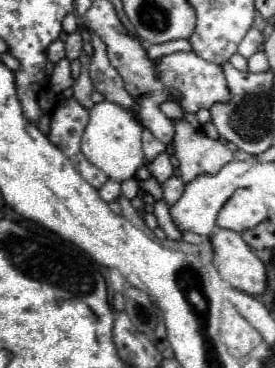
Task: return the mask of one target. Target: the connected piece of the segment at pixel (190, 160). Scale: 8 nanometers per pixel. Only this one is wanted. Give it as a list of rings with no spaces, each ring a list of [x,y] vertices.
[[[186,113],[174,123],[174,157],[178,159],[180,177],[184,183],[198,175],[214,175],[234,159],[232,151],[220,141],[204,135],[194,113]]]

